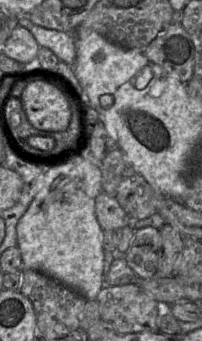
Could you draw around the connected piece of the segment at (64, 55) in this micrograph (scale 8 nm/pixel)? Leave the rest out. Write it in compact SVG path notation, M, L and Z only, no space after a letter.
M28 16L18 20L34 36L40 47L50 49L60 61L73 67L76 59L75 33L62 32L35 25Z

